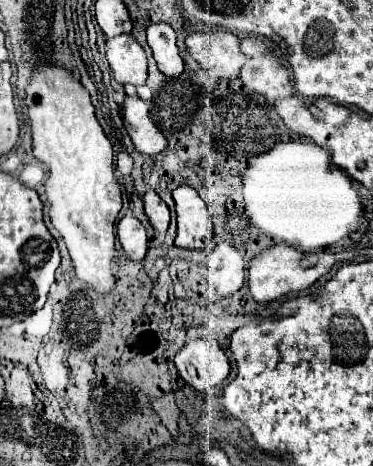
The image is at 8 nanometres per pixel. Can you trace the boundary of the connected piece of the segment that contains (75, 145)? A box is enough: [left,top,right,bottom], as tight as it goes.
[26,68,122,296]

